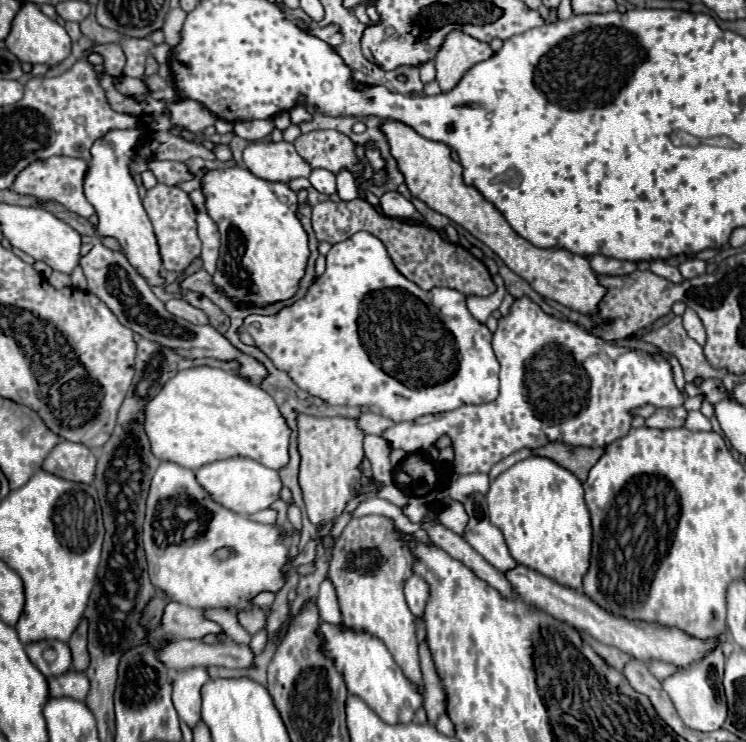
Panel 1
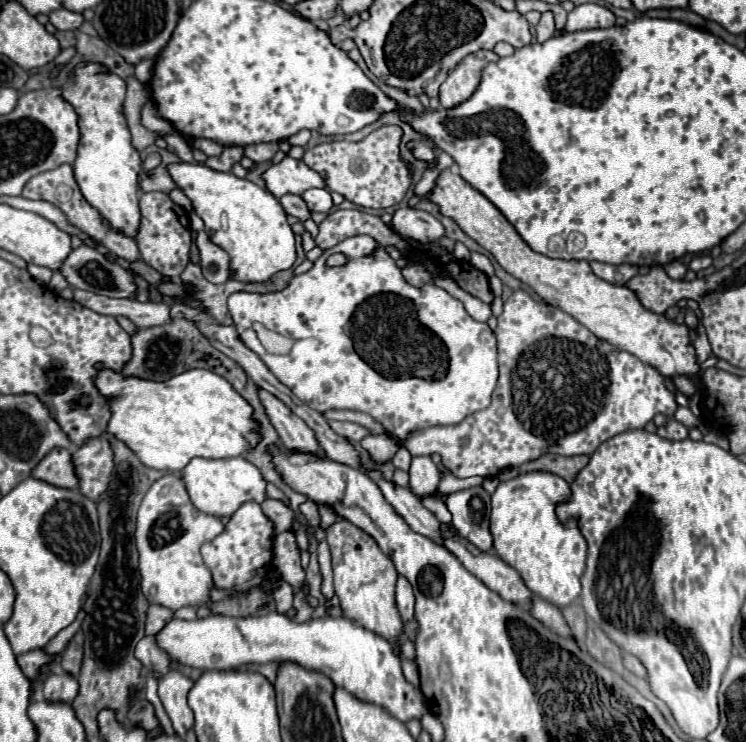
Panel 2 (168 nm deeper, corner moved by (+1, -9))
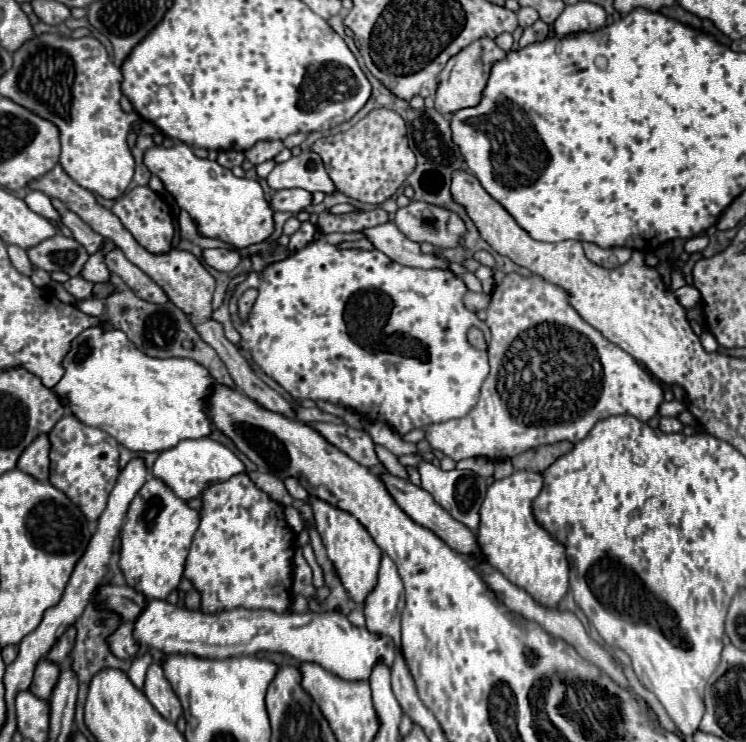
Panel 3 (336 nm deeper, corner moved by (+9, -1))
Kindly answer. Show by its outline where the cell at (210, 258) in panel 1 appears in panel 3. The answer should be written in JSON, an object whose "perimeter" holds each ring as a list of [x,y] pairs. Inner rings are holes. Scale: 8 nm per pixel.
{"perimeter":[[[205,249],[203,257],[205,257],[205,263],[217,271],[233,271],[241,261],[241,255],[229,249]]]}

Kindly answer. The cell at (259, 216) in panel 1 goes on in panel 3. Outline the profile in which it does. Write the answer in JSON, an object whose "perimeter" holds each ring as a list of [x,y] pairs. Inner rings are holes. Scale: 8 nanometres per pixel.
{"perimeter":[[[175,143],[171,147],[149,147],[143,163],[163,181],[177,205],[191,215],[197,229],[205,237],[215,237],[235,247],[247,247],[265,241],[273,233],[273,211],[257,181],[239,179],[217,161],[195,157],[191,147],[185,143]]]}

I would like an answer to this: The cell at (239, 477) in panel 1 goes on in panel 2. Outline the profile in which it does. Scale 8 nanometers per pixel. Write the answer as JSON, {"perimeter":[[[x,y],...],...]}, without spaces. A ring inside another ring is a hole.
{"perimeter":[[[197,457],[183,469],[181,473],[187,493],[193,501],[193,505],[209,515],[215,517],[231,517],[241,505],[253,501],[253,503],[263,503],[267,499],[267,481],[261,475],[261,471],[247,461],[245,457],[233,457],[233,459],[223,459],[223,461],[207,461]]]}

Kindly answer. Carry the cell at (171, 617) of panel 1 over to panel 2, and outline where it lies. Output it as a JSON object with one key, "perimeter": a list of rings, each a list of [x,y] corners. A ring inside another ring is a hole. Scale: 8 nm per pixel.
{"perimeter":[[[151,605],[147,611],[147,635],[157,635],[169,621],[173,619],[173,611],[161,605]]]}

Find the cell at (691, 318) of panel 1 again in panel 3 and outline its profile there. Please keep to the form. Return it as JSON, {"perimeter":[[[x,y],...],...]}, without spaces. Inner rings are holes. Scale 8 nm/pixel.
{"perimeter":[[[683,285],[675,291],[679,303],[685,307],[685,309],[691,309],[691,307],[697,307],[701,305],[701,293],[695,285]]]}

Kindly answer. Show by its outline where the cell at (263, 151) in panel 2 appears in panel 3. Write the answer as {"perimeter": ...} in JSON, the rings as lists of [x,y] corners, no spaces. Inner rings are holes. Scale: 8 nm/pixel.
{"perimeter":[[[259,141],[257,145],[253,145],[249,151],[245,151],[245,157],[253,163],[253,165],[259,165],[263,161],[269,161],[269,159],[275,159],[275,155],[279,151],[283,151],[285,145],[281,141]]]}

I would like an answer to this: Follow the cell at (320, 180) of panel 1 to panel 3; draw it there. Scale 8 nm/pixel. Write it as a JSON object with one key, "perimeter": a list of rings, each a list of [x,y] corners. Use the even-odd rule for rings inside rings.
{"perimeter":[[[281,189],[281,191],[273,193],[269,205],[273,211],[299,213],[301,209],[311,205],[311,193],[307,193],[303,189]]]}

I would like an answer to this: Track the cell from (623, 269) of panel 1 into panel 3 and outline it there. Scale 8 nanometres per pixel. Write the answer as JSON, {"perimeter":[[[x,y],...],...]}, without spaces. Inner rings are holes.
{"perimeter":[[[583,243],[583,249],[585,249],[585,255],[589,261],[597,263],[597,265],[603,265],[607,269],[613,269],[613,267],[619,267],[623,263],[629,261],[631,257],[631,249],[629,247],[611,247],[611,249],[603,249],[595,243]]]}

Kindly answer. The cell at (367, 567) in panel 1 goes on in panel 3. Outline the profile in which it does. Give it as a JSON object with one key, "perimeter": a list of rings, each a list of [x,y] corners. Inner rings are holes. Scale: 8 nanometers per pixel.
{"perimeter":[[[309,497],[309,503],[313,507],[317,531],[323,537],[327,555],[333,561],[333,565],[341,577],[341,583],[345,585],[345,589],[349,591],[349,595],[355,603],[363,603],[363,597],[367,597],[367,593],[371,593],[371,585],[375,585],[375,573],[379,571],[379,561],[381,561],[383,551],[377,547],[377,543],[373,541],[369,531],[351,513],[347,513],[339,507],[333,507],[327,501],[321,501],[317,497]]]}

